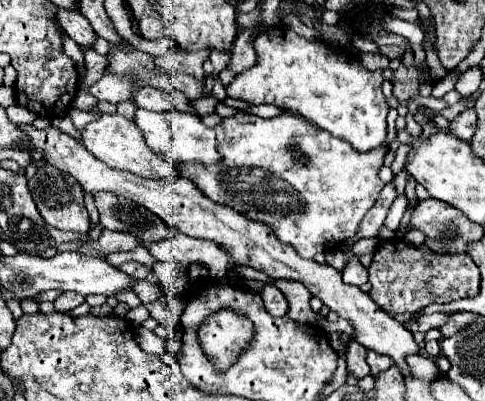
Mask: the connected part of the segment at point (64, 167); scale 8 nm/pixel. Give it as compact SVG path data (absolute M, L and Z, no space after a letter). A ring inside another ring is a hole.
M18 125L18 127L20 131L24 131L24 135L28 135L28 151L30 149L40 151L48 165L54 165L60 171L70 173L82 185L86 193L108 191L114 195L124 195L126 199L132 199L140 203L142 207L150 209L154 215L166 221L168 227L176 227L176 231L188 237L216 241L216 245L222 247L240 267L252 267L252 269L264 271L272 279L300 281L328 309L336 311L340 317L348 319L354 325L354 335L360 345L364 345L366 349L390 355L394 363L404 373L408 373L408 365L404 357L410 353L418 353L418 345L412 333L402 323L394 321L386 311L380 311L380 307L376 307L370 295L362 293L356 285L342 283L340 271L336 271L334 267L326 263L320 265L312 259L304 259L294 251L294 247L280 243L280 239L276 239L276 233L268 225L252 221L244 217L242 213L234 211L232 207L224 207L224 205L210 201L206 195L200 193L200 189L190 179L184 179L178 175L164 177L164 179L138 179L138 175L132 175L128 171L116 171L116 169L106 167L92 153L88 153L86 147L78 139L54 127L48 127L48 129L34 129L32 125Z

